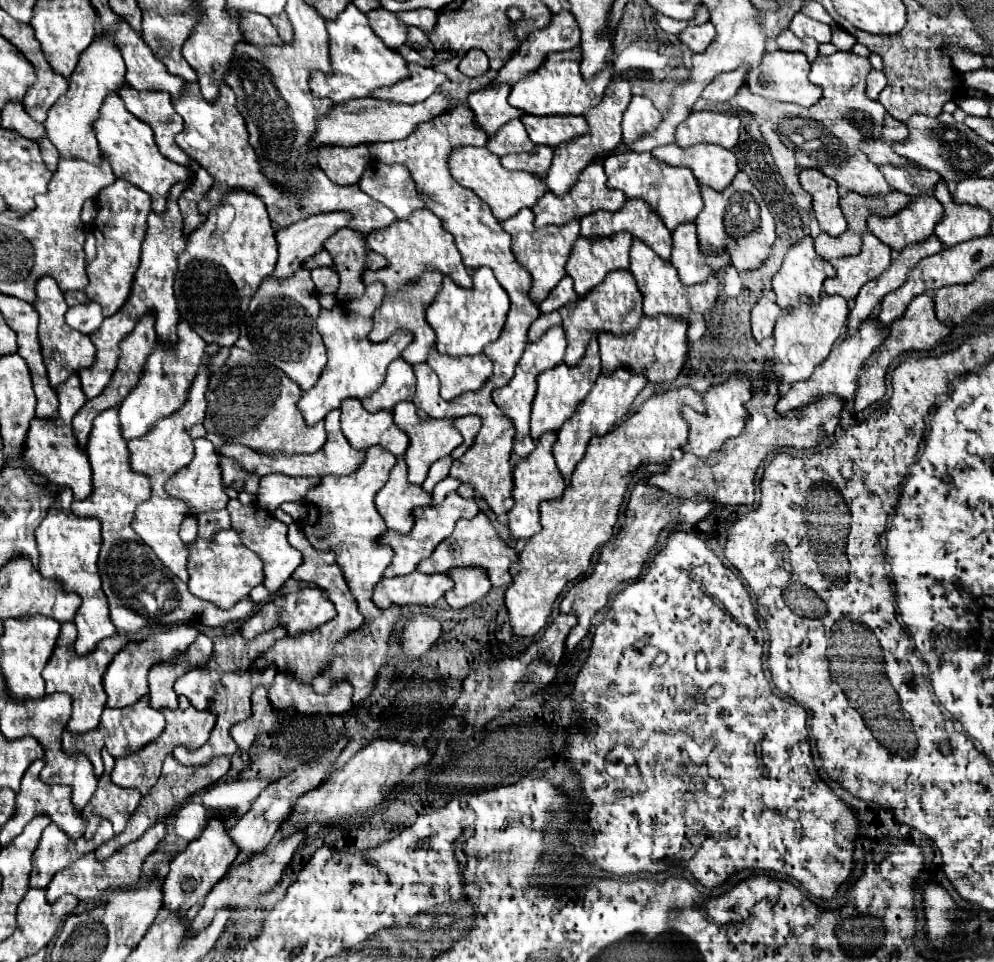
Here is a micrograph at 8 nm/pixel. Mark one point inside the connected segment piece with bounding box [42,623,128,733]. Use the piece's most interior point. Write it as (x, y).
(65, 673)

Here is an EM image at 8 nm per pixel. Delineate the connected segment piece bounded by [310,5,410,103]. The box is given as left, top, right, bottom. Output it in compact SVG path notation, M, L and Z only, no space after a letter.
M348 5L336 21L326 21L326 29L330 35L332 73L314 71L310 75L310 89L314 97L328 97L334 103L346 103L352 99L372 97L376 89L392 87L410 77L408 65L400 53L388 49L384 41L380 41L380 37L372 31L368 17L354 5Z

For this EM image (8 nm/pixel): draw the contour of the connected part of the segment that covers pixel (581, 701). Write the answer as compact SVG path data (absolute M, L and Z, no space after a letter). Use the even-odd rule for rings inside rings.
M674 531L666 543L666 547L652 559L652 567L650 571L644 573L642 579L638 579L634 585L628 585L624 591L620 591L606 615L606 619L596 627L594 637L592 637L592 645L590 645L590 655L584 663L584 667L580 669L576 683L574 683L574 703L576 703L576 713L572 715L572 721L582 721L580 725L584 725L584 721L588 721L588 725L592 725L591 733L583 733L579 731L570 736L571 745L568 748L566 757L572 763L572 769L580 775L580 801L586 807L586 827L580 831L576 829L568 829L566 841L574 847L576 853L584 855L592 865L596 865L598 869L604 869L612 875L636 875L636 873L658 873L658 871L666 871L670 861L670 857L688 857L688 861L681 863L704 887L714 889L718 885L722 885L728 875L732 875L734 871L740 869L762 869L762 871L780 871L786 873L790 877L794 877L796 881L800 881L802 887L806 887L806 891L818 899L832 899L836 889L840 887L840 883L844 883L852 871L852 851L854 851L854 837L858 831L858 821L854 817L854 813L848 809L848 805L844 801L840 801L826 783L822 783L818 779L816 767L812 763L812 753L810 753L810 743L808 743L808 731L806 731L806 711L802 705L790 703L790 701L782 701L778 695L772 693L770 689L770 681L766 679L764 671L762 671L762 629L758 625L756 619L756 611L752 607L750 595L742 583L742 579L728 569L726 565L720 563L720 559L706 547L706 543L696 535L696 533L684 533L684 531ZM701 758L707 761L707 767L697 769L694 774L692 765L698 765L703 761L692 761L691 759ZM703 775L710 775L714 781L718 781L724 789L722 795L718 797L710 797L706 795L706 791L696 791L696 783L702 783Z

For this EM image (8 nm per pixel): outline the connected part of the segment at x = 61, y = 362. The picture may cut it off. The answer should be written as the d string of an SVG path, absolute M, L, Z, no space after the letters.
M42 277L36 283L34 309L40 313L38 335L40 335L40 343L42 343L44 363L46 363L46 369L48 369L48 379L50 379L50 385L56 389L70 375L78 375L80 369L92 367L92 363L96 359L96 347L94 347L94 343L90 341L88 335L84 335L84 333L66 325L64 313L68 311L68 305L64 301L64 293L60 291L60 287L56 285L56 281L52 277Z

